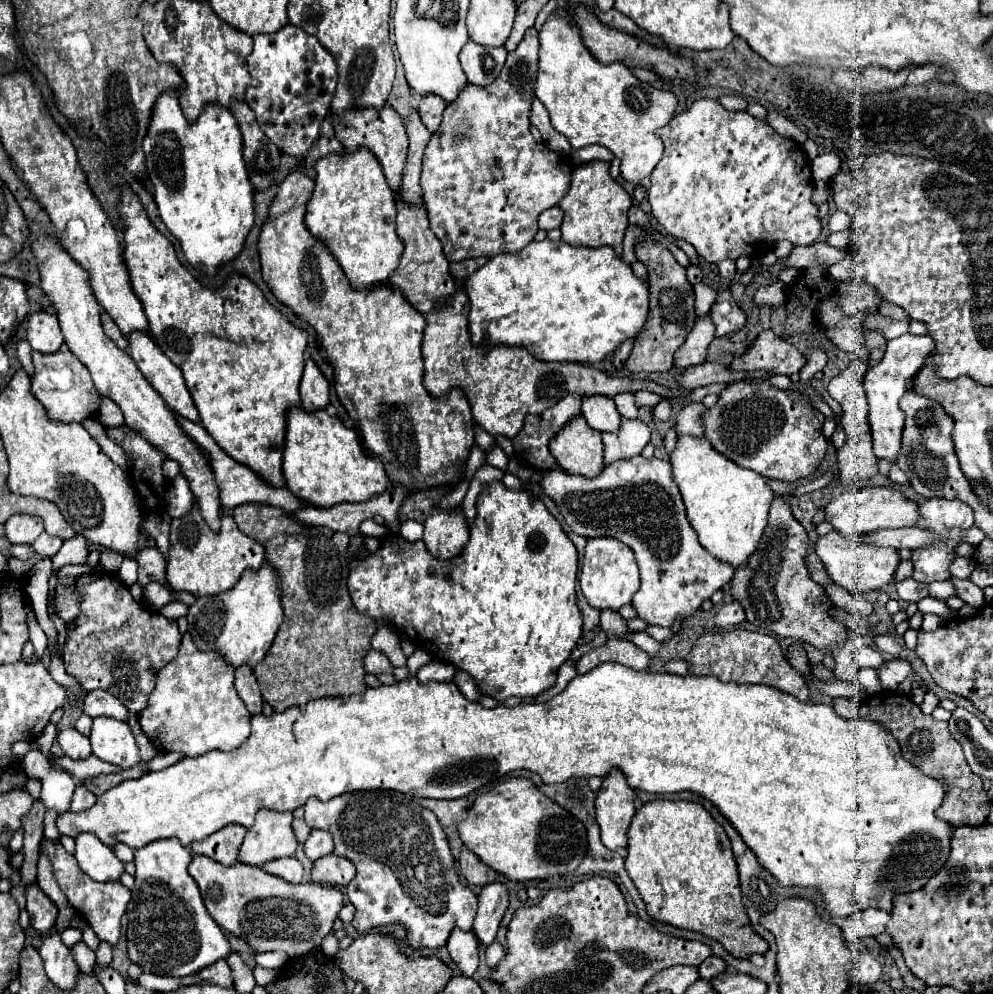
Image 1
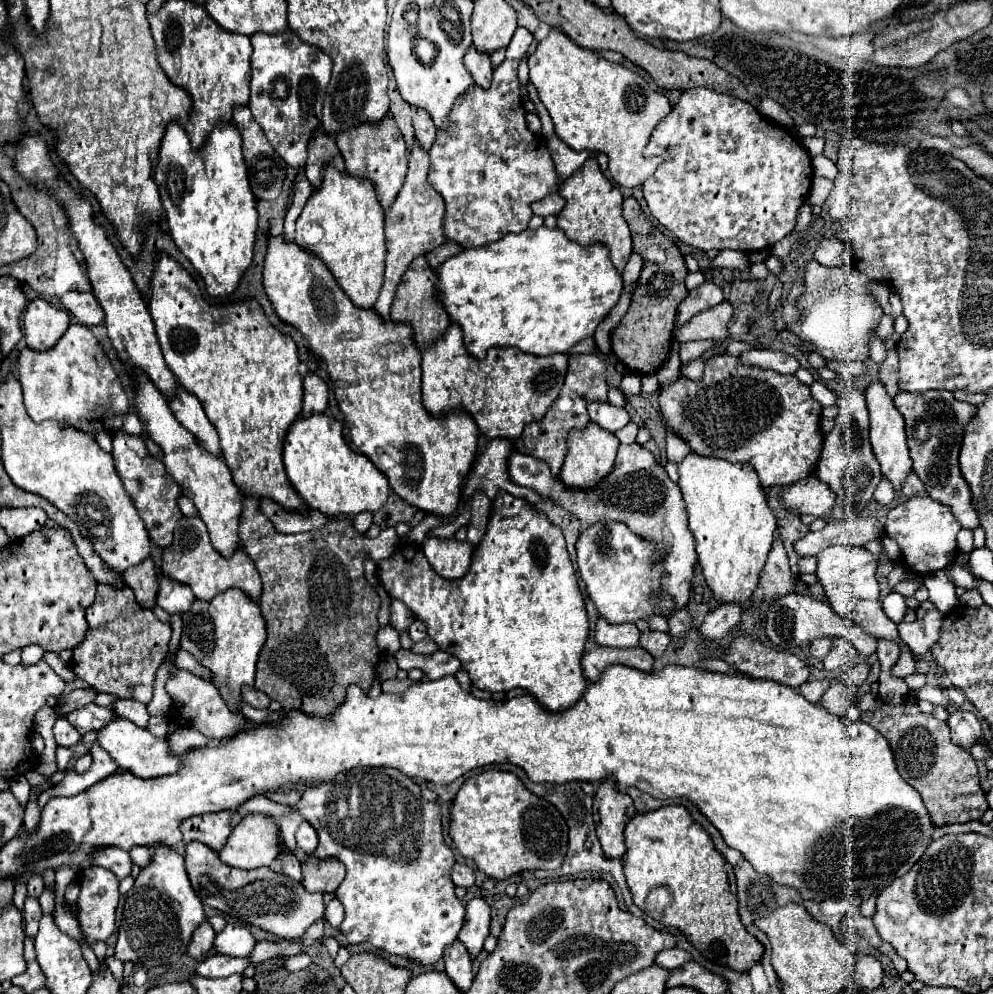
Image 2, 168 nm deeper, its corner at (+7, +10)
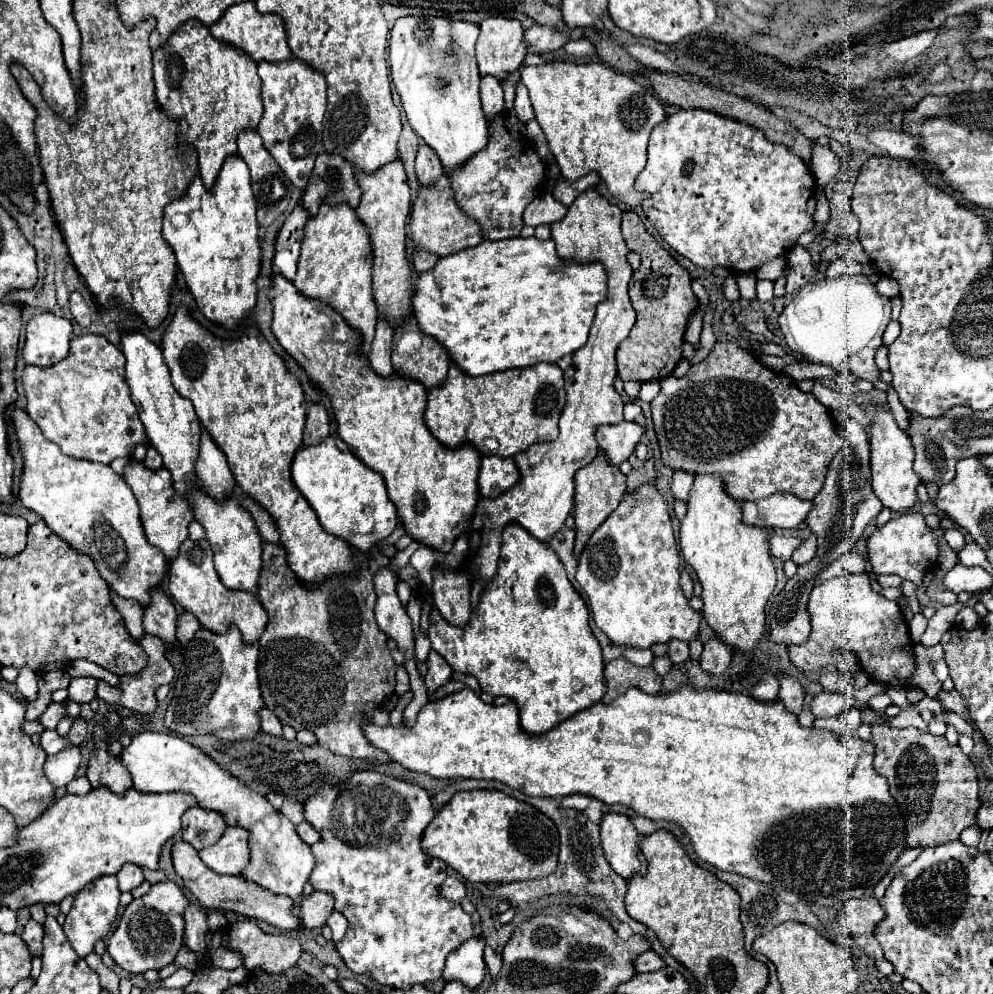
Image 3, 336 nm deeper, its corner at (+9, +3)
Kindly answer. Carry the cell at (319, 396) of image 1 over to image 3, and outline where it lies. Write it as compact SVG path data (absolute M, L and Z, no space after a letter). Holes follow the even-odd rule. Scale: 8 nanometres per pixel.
M312 405L308 411L308 419L306 419L304 445L320 443L322 439L326 439L326 435L330 435L330 423L328 423L326 409L322 405Z

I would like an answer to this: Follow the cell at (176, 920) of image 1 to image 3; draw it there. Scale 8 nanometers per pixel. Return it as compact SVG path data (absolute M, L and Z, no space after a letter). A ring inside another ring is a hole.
M162 881L158 885L152 885L152 889L144 897L132 901L124 909L124 915L116 931L108 939L110 955L116 961L116 965L120 965L124 971L130 973L144 973L148 969L160 971L162 967L170 965L182 947L184 937L182 915L186 907L188 899L174 881Z

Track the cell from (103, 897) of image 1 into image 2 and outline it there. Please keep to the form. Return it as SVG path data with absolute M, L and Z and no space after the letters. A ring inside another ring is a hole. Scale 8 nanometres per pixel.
M94 866L78 874L80 896L78 896L78 922L88 944L106 940L114 928L114 912L120 900L120 880L106 868Z

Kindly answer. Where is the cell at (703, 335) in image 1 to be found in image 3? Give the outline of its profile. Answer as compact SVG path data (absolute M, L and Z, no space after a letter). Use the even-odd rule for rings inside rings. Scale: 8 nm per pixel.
M676 471L674 473L674 483L672 483L672 493L678 501L688 501L690 497L690 487L694 483L694 475L686 473L686 471Z

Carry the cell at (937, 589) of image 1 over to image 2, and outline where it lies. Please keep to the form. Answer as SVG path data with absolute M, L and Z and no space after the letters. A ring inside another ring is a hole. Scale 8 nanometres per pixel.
M952 564L950 568L946 568L946 572L948 572L948 578L950 578L956 586L962 586L962 588L966 588L966 590L976 588L976 582L974 582L972 574L968 572L968 568L964 568L964 566L960 566L960 564Z

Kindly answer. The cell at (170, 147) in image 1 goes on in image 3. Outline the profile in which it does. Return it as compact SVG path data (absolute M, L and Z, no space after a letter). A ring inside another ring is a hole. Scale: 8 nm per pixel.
M228 157L226 163L224 163L224 167L222 167L222 171L220 171L220 175L218 175L218 183L214 183L214 187L212 187L210 191L206 191L204 185L202 185L202 181L196 177L196 179L192 181L192 185L188 187L186 195L184 195L180 201L172 201L172 203L166 207L166 211L164 211L162 237L164 237L164 241L168 243L168 247L174 251L176 261L178 261L178 269L180 269L184 281L186 281L186 287L188 287L190 293L194 295L196 305L198 305L198 309L206 315L206 319L210 319L212 323L222 325L222 327L226 327L226 329L236 329L236 327L250 315L250 311L252 311L254 305L256 305L256 295L258 295L256 279L258 279L258 275L260 275L260 241L258 241L258 223L256 223L256 201L254 201L254 195L252 195L250 171L248 171L246 163L244 163L240 157Z

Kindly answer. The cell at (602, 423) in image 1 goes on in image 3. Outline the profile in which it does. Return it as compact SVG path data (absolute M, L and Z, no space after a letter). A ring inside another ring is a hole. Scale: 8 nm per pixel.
M630 421L618 425L604 425L596 431L598 451L608 459L612 467L620 467L620 463L626 461L634 451L642 433L642 427Z

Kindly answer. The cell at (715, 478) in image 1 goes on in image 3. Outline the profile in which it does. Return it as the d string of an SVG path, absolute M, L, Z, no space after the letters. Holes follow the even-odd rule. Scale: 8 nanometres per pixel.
M696 475L690 501L688 501L688 513L682 519L682 527L680 527L680 549L684 561L696 571L702 583L702 601L704 601L702 613L708 625L716 631L722 643L746 653L756 649L756 645L764 637L766 631L764 607L776 587L776 569L772 565L772 557L766 551L768 531L760 527L744 525L740 505L742 501L734 501L726 491L722 491L722 481L718 475Z

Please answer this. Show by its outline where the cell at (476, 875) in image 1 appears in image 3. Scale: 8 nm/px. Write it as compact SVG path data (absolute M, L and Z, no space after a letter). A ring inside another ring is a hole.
M448 877L448 879L442 883L440 891L442 891L442 897L444 897L444 899L450 899L450 901L462 901L462 899L466 897L466 887L464 887L464 883L458 881L458 879L454 879L454 877Z

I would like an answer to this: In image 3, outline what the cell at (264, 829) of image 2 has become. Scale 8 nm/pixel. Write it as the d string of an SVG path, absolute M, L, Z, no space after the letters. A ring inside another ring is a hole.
M228 827L214 845L200 851L200 857L216 873L240 875L250 861L248 833L242 827Z

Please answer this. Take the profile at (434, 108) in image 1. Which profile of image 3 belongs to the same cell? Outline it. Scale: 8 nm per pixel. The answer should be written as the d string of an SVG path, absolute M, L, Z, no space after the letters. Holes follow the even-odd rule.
M422 145L418 149L416 175L418 175L420 185L434 185L438 181L438 177L444 175L444 167L442 167L438 155L434 151L430 151L428 145Z

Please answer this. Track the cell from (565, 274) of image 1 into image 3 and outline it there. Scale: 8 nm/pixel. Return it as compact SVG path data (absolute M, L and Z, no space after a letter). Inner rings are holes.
M514 237L514 239L502 239L502 241L482 241L476 247L468 247L468 249L460 249L456 253L450 253L446 257L440 257L438 263L434 265L432 271L420 273L416 287L414 287L414 295L412 295L412 307L414 307L414 315L418 321L418 327L422 333L434 337L450 355L450 361L454 365L460 367L460 371L466 371L466 375L472 377L480 377L480 375L488 375L488 373L496 373L496 371L506 371L506 369L522 369L522 367L532 367L536 363L556 363L560 357L574 353L576 349L580 349L586 339L588 339L588 331L590 325L594 321L594 313L596 313L596 305L606 299L606 271L600 263L590 263L590 265L578 265L572 263L570 267L562 265L554 241L540 241L536 237Z

